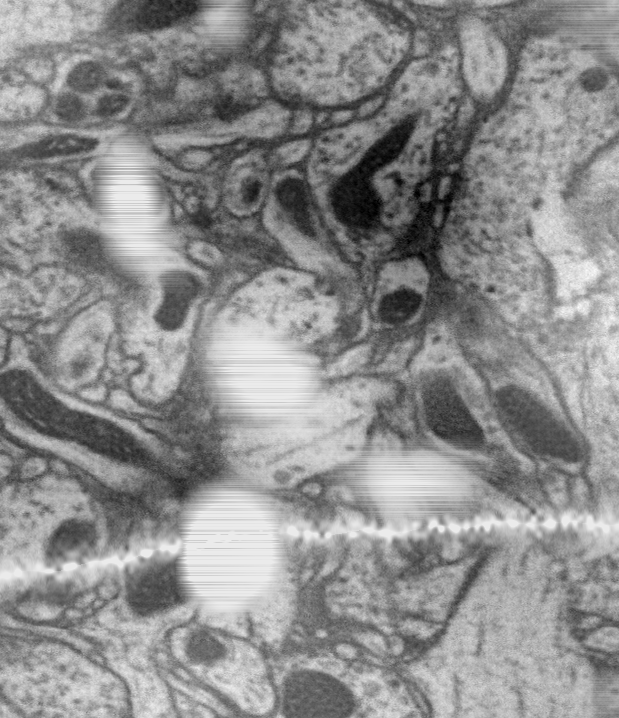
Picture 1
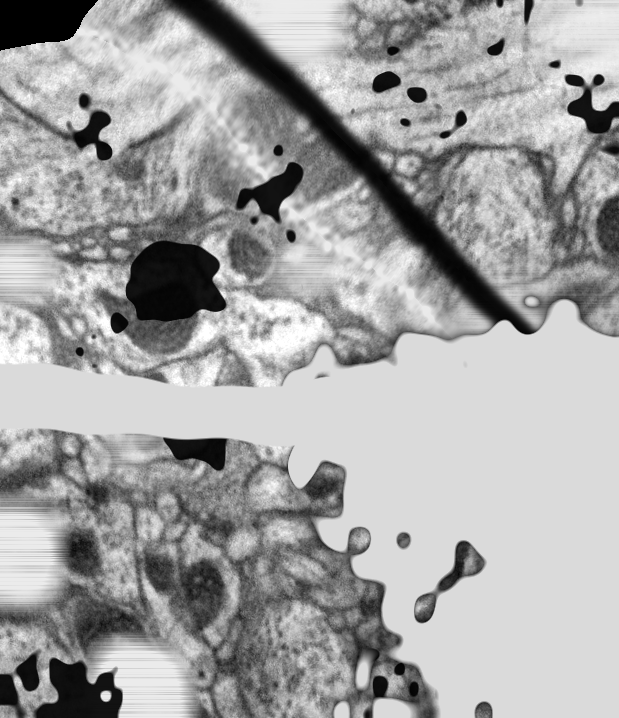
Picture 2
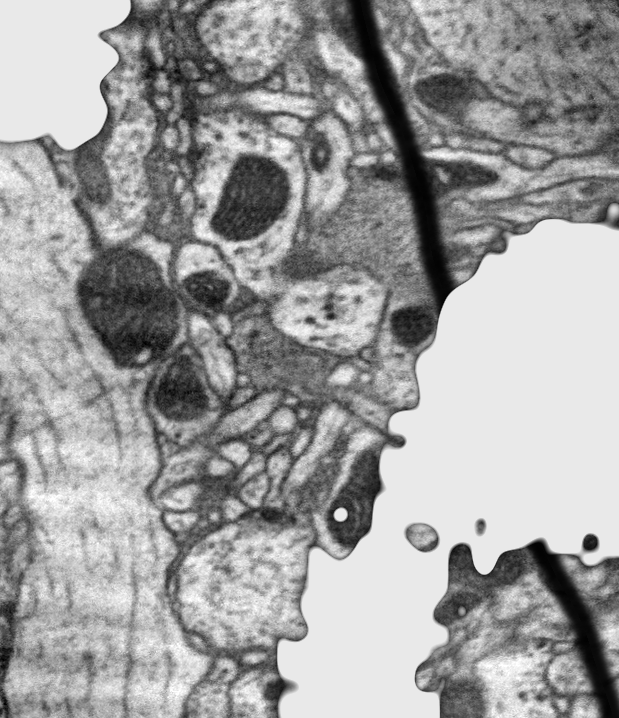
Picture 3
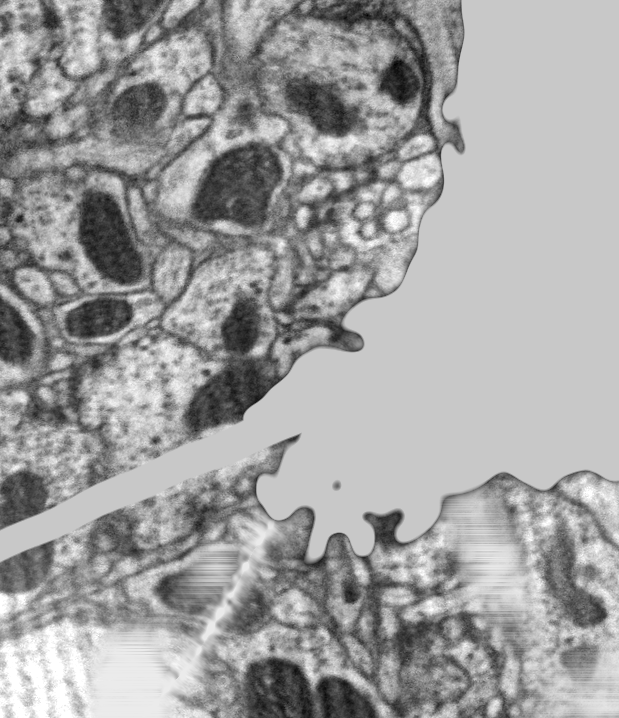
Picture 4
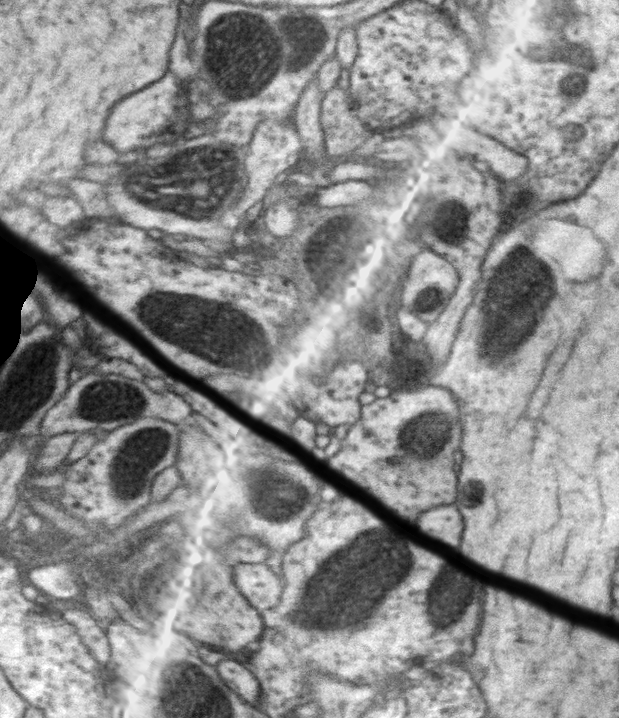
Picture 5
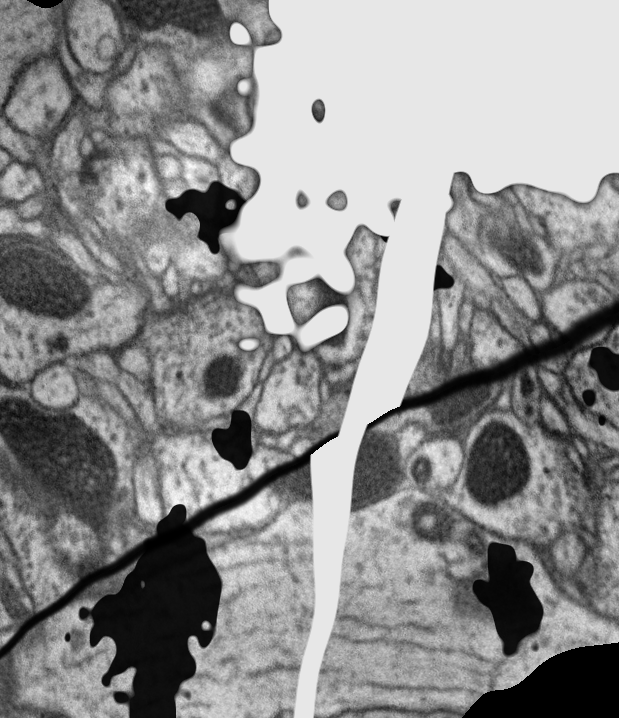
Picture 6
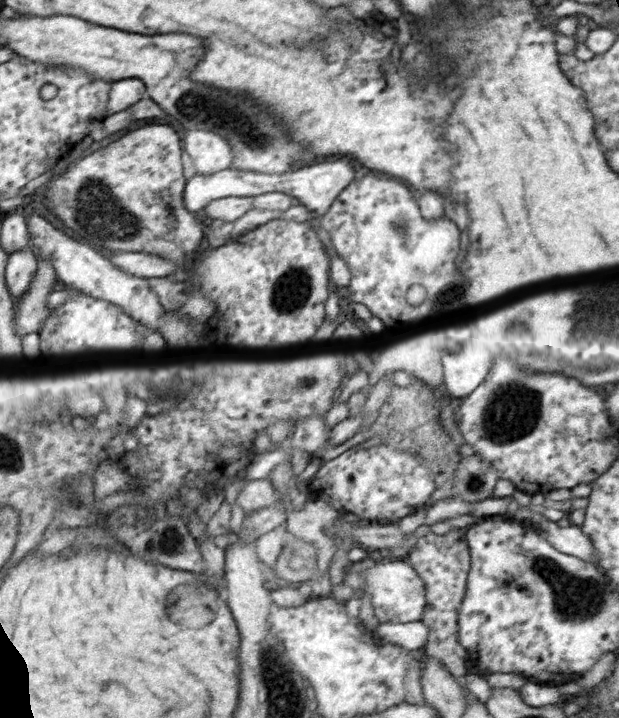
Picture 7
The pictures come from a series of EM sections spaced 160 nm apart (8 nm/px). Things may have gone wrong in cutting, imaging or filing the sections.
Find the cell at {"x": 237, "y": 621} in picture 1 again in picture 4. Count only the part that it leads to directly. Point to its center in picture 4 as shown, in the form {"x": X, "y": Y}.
{"x": 207, "y": 97}

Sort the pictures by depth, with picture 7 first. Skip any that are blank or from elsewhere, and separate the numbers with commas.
7, 6, 5, 4, 3, 2, 1

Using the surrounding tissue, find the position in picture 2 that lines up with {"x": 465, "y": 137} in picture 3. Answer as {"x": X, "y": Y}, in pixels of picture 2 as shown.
{"x": 136, "y": 620}

